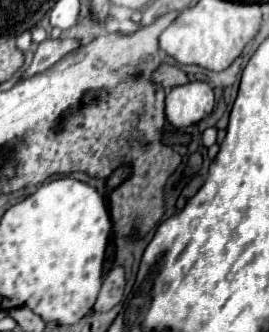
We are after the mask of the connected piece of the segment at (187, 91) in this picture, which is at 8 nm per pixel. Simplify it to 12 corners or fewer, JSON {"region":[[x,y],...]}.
{"region":[[209,83],[173,87],[165,97],[165,119],[189,127],[215,105]]}

